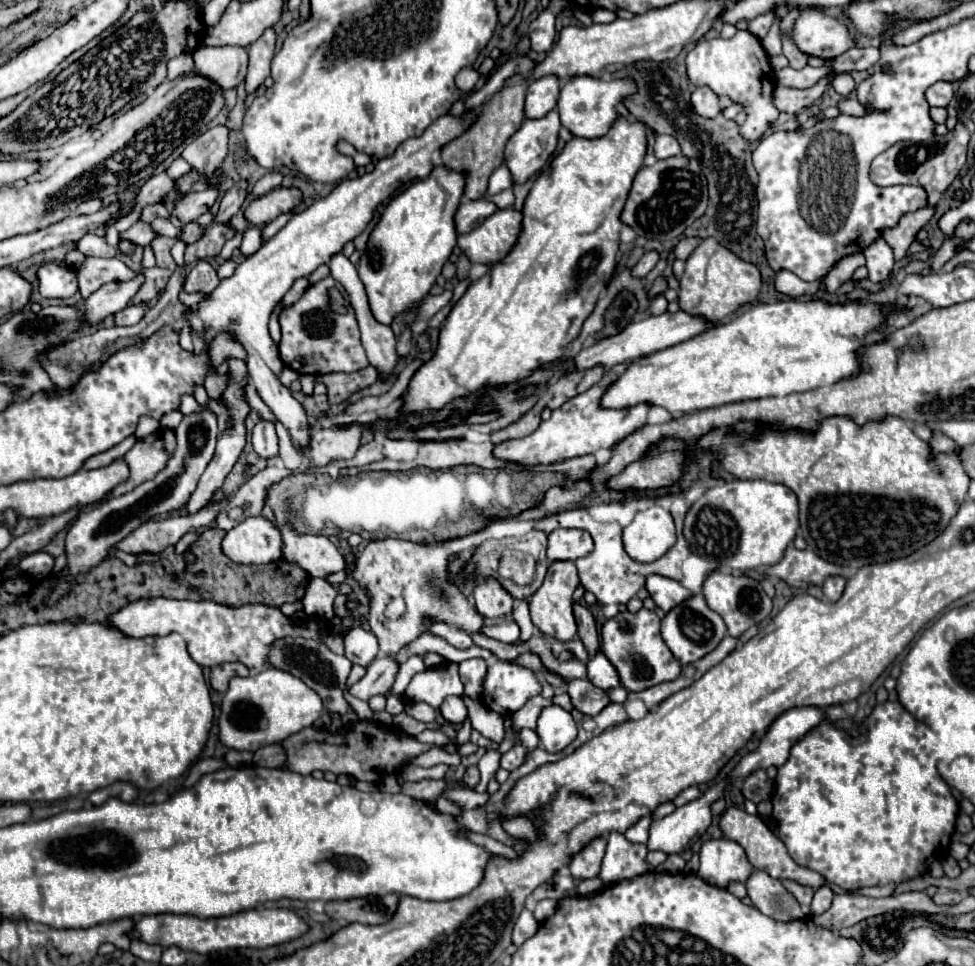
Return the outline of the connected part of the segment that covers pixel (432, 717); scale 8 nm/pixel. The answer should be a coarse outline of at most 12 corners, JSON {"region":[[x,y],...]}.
{"region":[[423,702],[406,704],[405,711],[418,721],[449,723]]}

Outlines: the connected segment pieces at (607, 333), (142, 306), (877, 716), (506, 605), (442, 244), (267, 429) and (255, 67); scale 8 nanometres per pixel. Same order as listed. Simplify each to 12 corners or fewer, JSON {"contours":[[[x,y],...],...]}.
{"contours":[[[620,291],[604,315],[596,341],[624,331],[638,311],[634,293]],[[130,303],[114,313],[114,325],[136,325],[148,303]],[[898,701],[778,767],[790,857],[842,889],[924,875],[958,801]],[[494,577],[476,583],[476,609],[486,619],[512,611],[514,597]],[[464,171],[384,207],[358,263],[372,315],[420,303],[456,245]],[[260,417],[252,429],[252,445],[262,459],[278,455],[272,421]],[[276,33],[248,47],[250,63],[244,79],[252,95],[270,75]]]}

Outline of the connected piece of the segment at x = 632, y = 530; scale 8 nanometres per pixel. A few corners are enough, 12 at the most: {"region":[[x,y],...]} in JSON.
{"region":[[652,505],[624,529],[626,553],[660,559],[676,541],[670,511]]}

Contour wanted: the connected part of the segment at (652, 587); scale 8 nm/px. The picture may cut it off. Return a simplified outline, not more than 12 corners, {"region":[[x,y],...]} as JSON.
{"region":[[650,575],[646,589],[666,613],[694,595],[678,581]]}

